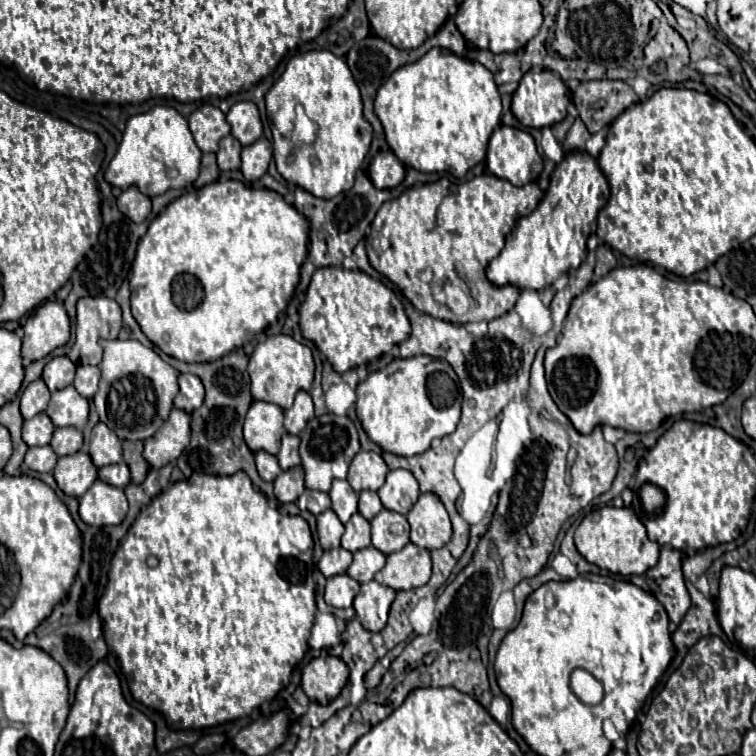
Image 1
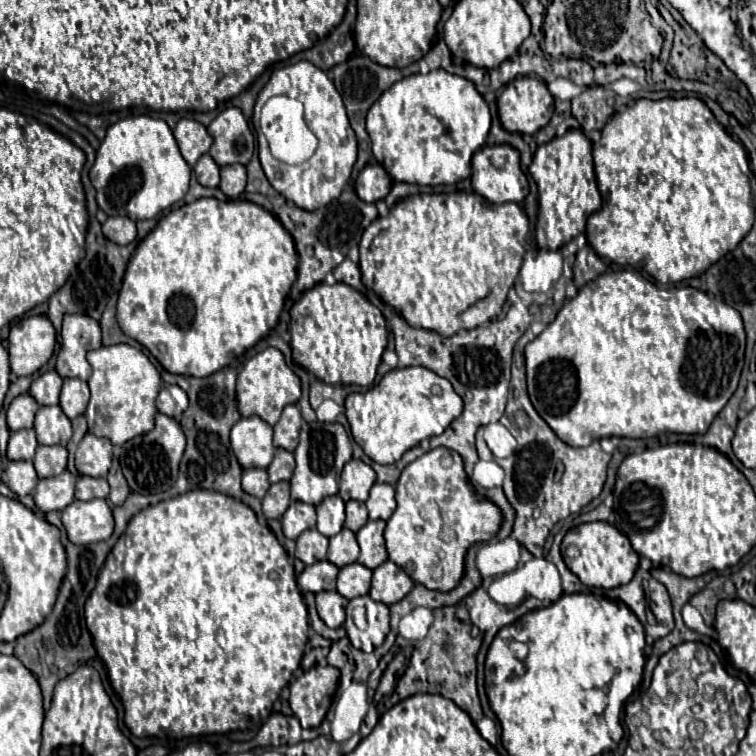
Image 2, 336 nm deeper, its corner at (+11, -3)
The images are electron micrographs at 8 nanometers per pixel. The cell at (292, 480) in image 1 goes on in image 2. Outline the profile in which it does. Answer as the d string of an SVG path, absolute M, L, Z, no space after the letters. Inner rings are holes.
M289 482L271 484L263 498L263 514L265 518L281 518L283 512L289 508Z

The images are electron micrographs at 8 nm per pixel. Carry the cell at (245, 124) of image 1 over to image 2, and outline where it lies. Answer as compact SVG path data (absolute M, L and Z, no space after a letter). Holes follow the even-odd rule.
M239 108L223 110L209 126L207 132L213 136L209 156L219 168L231 164L247 166L255 152L255 138Z

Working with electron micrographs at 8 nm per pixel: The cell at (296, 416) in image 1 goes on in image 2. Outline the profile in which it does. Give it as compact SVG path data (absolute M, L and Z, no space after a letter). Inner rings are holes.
M295 404L291 406L285 406L277 426L273 426L275 430L275 438L273 438L273 444L277 448L283 448L283 450L289 450L293 452L295 446L297 446L297 438L299 438L299 430L301 430L301 424L303 424L303 418L301 418L301 412Z

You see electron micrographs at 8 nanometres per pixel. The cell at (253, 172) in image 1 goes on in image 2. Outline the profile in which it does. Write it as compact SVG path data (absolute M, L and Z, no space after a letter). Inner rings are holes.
M225 166L225 168L221 168L219 188L227 198L231 198L231 200L241 198L241 194L245 192L245 182L247 182L245 166Z

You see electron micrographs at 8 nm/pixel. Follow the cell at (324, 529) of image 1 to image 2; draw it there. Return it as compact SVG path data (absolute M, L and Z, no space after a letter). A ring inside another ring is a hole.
M305 530L305 534L301 534L297 538L295 556L307 566L315 564L315 562L325 558L327 544L329 544L329 540L323 534L319 534L317 530Z

